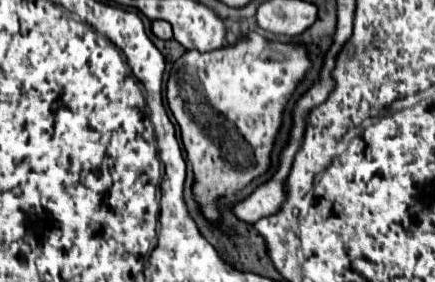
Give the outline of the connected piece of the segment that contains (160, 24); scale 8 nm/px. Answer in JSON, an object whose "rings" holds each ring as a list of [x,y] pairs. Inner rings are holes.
{"rings":[[[164,20],[152,22],[152,32],[154,32],[158,38],[162,38],[162,40],[170,40],[170,38],[172,38],[172,26],[170,26],[168,22],[164,22]]]}

